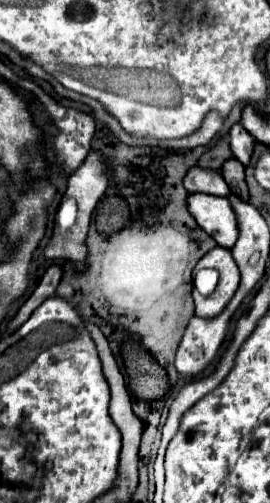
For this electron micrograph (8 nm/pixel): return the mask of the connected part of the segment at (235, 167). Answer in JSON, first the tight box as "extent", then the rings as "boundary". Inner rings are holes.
{"extent":[222,158,248,202],"boundary":[[[230,158],[222,168],[222,176],[224,176],[226,184],[230,186],[232,194],[246,202],[248,200],[248,186],[244,182],[244,166],[236,158]]]}

